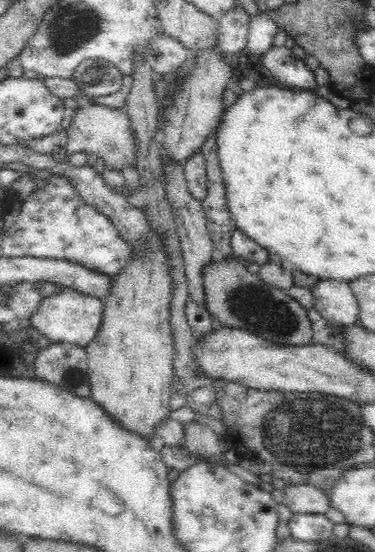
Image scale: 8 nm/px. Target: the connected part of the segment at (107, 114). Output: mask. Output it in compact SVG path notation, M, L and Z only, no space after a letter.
M82 103L79 109L73 113L73 120L68 130L68 144L66 144L66 154L83 152L86 155L96 155L98 159L104 162L105 170L122 171L130 166L135 170L136 158L136 135L132 131L132 124L124 109L107 107L101 104Z

